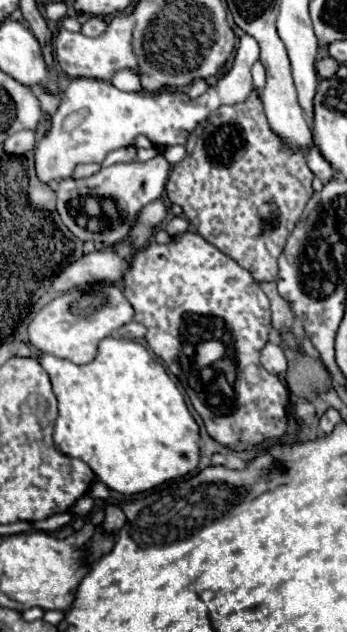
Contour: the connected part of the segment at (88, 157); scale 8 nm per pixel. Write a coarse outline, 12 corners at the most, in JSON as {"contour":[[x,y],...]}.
{"contour":[[260,47],[192,99],[76,77],[38,143],[38,179],[72,177],[134,145],[184,145],[220,105],[254,89]]}

